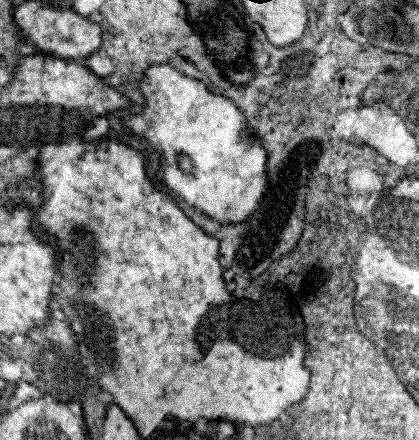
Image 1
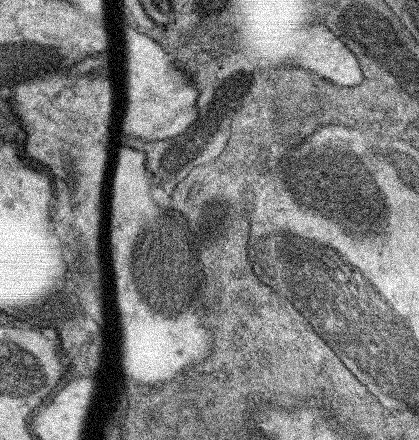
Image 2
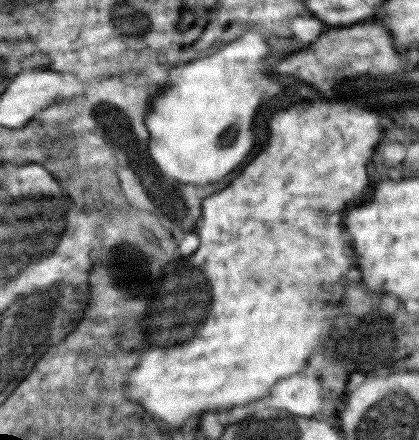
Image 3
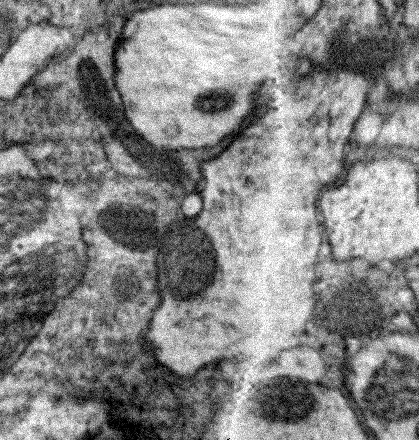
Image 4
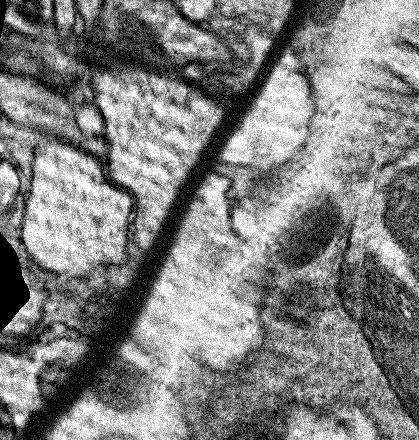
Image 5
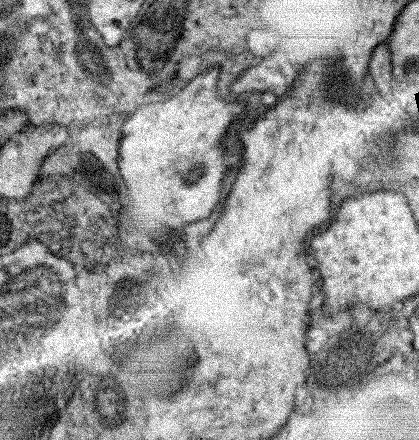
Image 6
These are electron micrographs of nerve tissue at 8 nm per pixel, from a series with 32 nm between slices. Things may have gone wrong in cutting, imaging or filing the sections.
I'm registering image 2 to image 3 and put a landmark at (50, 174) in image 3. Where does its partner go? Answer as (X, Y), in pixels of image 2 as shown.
(310, 136)

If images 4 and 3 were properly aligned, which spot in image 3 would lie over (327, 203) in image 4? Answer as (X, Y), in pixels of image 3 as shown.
(355, 224)

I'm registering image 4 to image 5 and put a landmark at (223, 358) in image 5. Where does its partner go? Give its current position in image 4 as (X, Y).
(180, 359)

